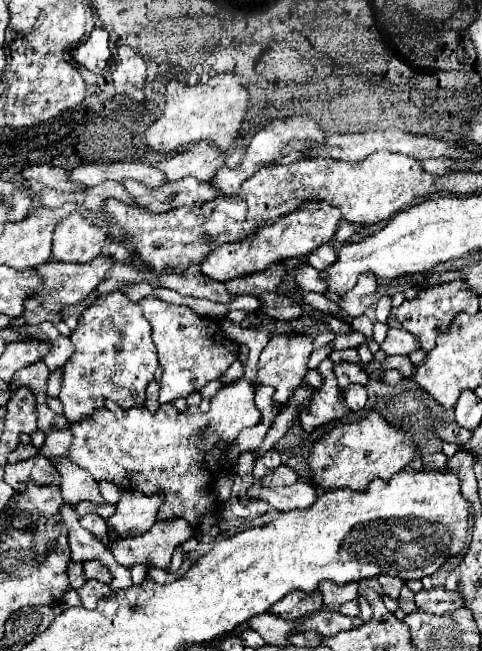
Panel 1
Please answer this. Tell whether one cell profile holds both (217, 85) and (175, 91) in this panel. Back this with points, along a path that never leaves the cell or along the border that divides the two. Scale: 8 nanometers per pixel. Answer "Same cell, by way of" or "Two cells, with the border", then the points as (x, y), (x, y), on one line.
Same cell, by way of (218, 90)

